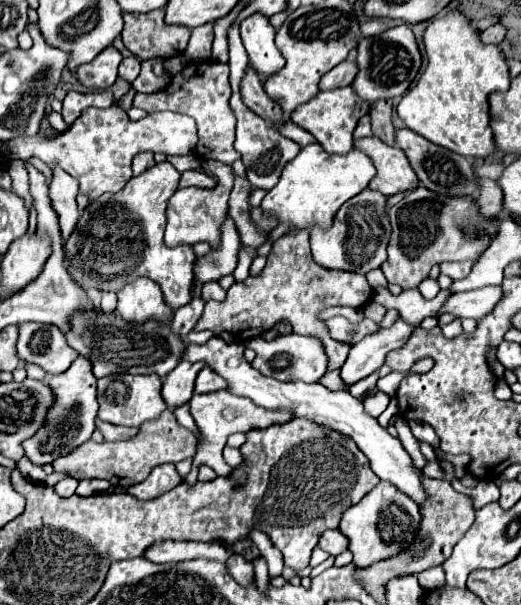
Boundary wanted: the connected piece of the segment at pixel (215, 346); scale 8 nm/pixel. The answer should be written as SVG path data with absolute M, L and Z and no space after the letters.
M214 336L208 340L208 344L188 344L186 352L184 352L184 360L188 362L206 362L214 372L218 372L222 378L228 380L228 388L230 392L238 394L238 396L246 396L256 404L262 404L264 408L274 408L274 410L292 410L296 416L306 416L318 424L330 426L346 436L350 436L358 448L368 456L370 460L370 468L374 470L374 474L380 480L388 480L390 484L394 484L398 490L402 490L404 494L408 494L414 502L422 504L422 500L426 498L422 484L420 484L420 476L422 472L412 466L412 458L408 456L408 452L402 448L398 438L392 438L388 434L386 428L382 428L378 424L376 418L368 416L362 408L362 400L350 396L346 390L340 392L332 392L328 388L324 388L322 384L314 382L314 384L306 384L306 382L278 382L274 378L266 378L262 376L258 370L254 370L246 360L244 360L244 344L228 344L222 338Z

